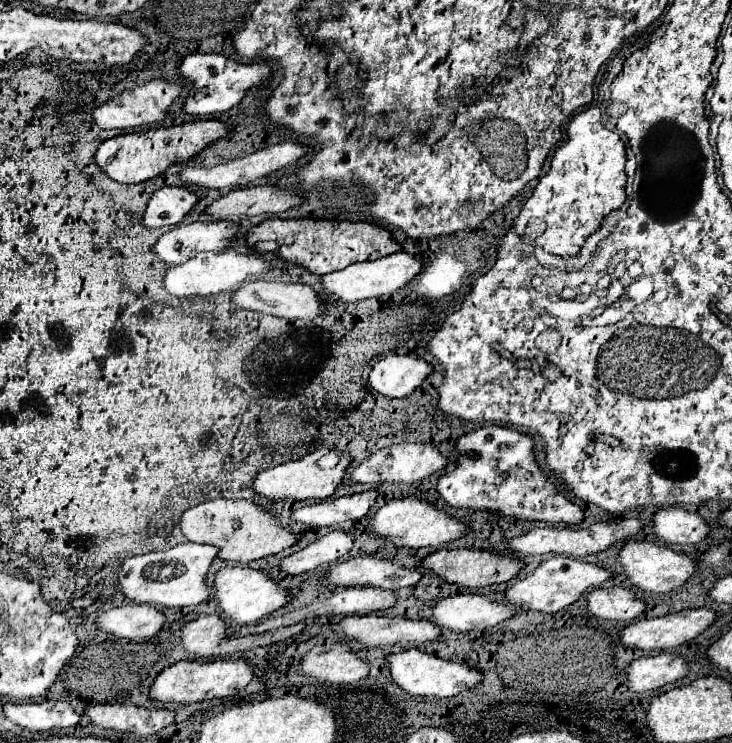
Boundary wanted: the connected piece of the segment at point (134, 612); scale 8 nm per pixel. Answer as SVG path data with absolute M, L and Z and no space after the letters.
M125 605L105 611L97 619L99 627L111 635L125 639L151 639L161 633L165 625L163 611L153 605Z

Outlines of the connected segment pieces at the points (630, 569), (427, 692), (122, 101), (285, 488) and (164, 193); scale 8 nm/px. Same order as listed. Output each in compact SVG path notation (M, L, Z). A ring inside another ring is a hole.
M627 541L625 549L619 555L619 563L625 567L625 575L629 583L651 593L669 593L681 587L685 581L689 581L697 571L697 563L689 555L677 553L665 545L657 545L649 541Z
M409 649L401 653L393 653L387 657L393 681L407 693L411 695L421 695L421 697L453 697L463 691L473 691L477 685L483 681L483 673L475 667L469 665L459 665L455 661L445 661L441 657L423 653L419 649Z
M155 79L131 91L123 91L123 95L97 107L91 115L101 129L135 129L141 125L161 125L163 119L167 117L169 107L181 95L181 91L183 91L181 83L167 83L163 79Z
M321 447L313 453L307 453L305 457L299 457L295 461L277 465L273 469L265 469L255 479L255 491L265 495L271 501L279 499L327 499L335 493L339 483L343 481L345 469L349 467L351 457L339 449Z
M161 187L153 193L143 225L145 227L171 227L179 225L191 209L197 205L199 197L187 187Z

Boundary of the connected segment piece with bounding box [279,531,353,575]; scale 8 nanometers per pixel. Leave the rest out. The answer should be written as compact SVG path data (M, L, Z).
M331 531L325 537L317 539L315 543L307 545L303 551L285 557L279 565L279 569L285 573L291 573L291 575L313 571L317 567L335 563L339 557L347 555L351 551L351 547L353 547L353 535L351 533Z

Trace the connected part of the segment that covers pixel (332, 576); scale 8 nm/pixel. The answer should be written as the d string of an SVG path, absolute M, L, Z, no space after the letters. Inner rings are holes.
M375 555L353 557L345 563L337 563L325 575L331 585L341 587L379 587L379 589L401 589L411 587L421 581L423 573L415 567L403 567L391 559L381 559Z

